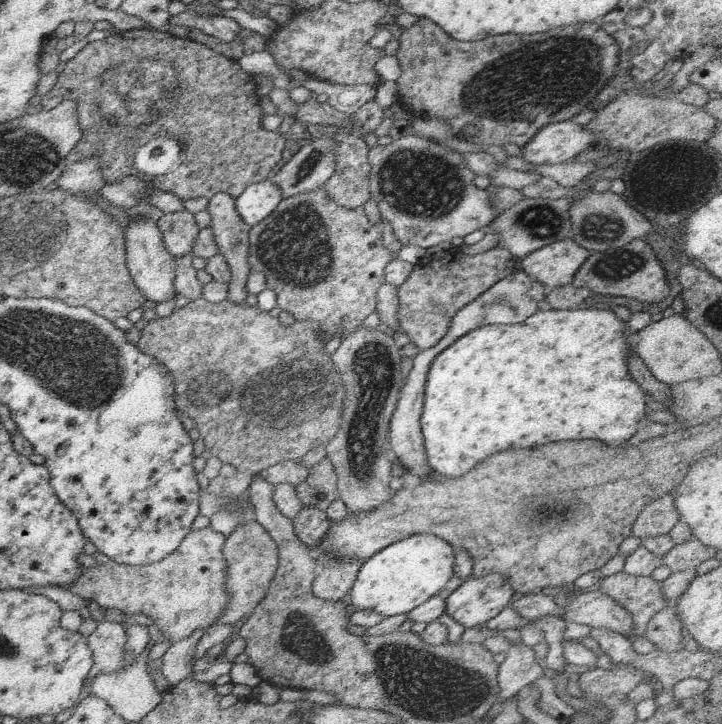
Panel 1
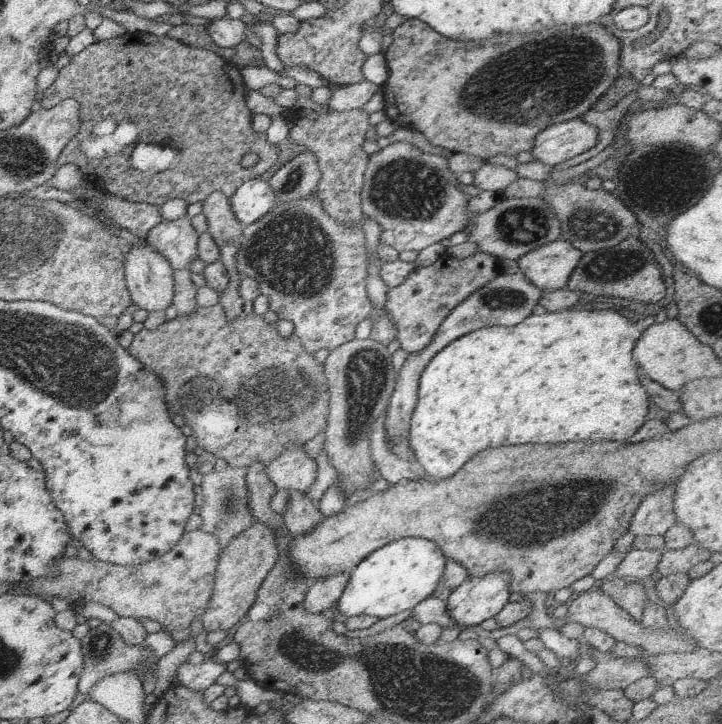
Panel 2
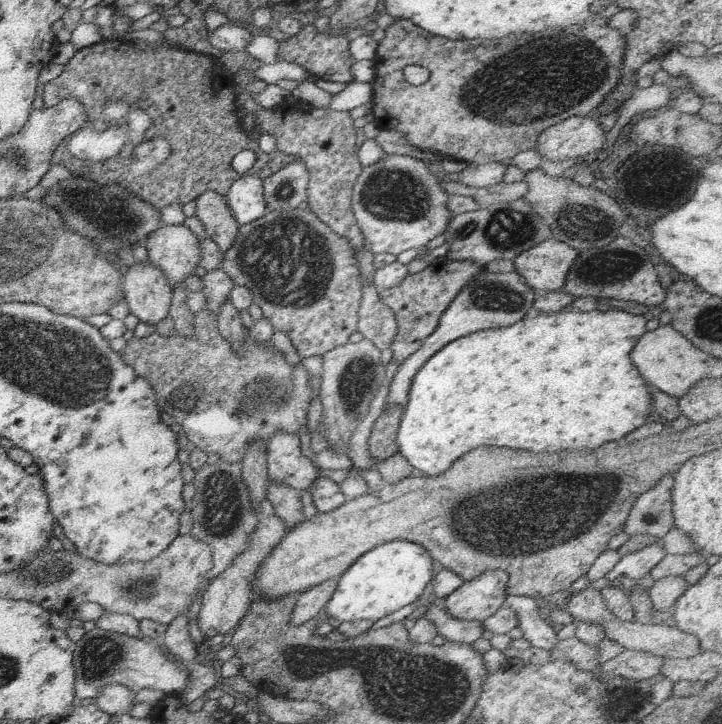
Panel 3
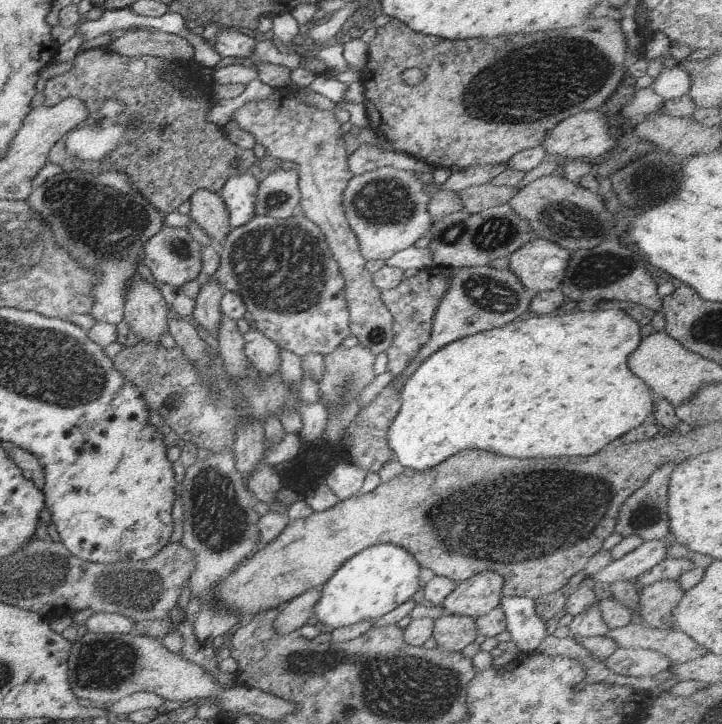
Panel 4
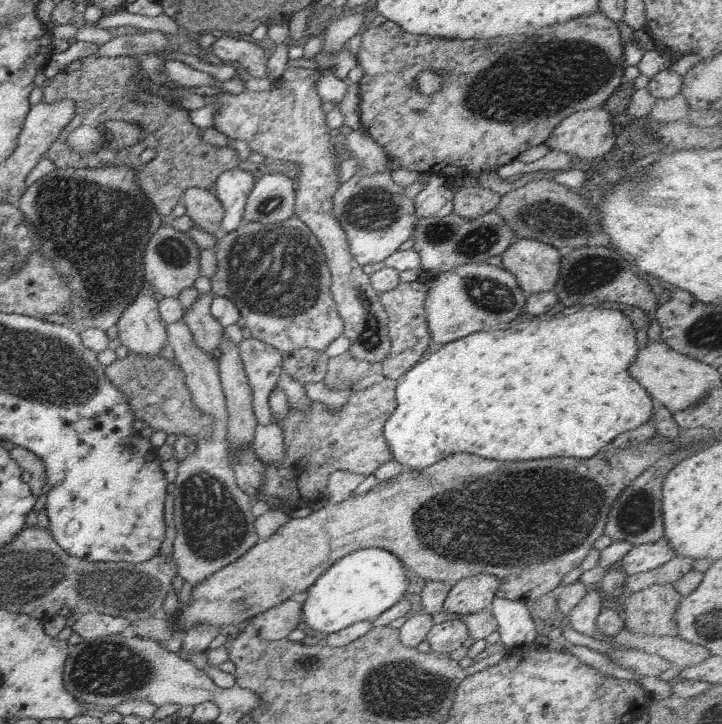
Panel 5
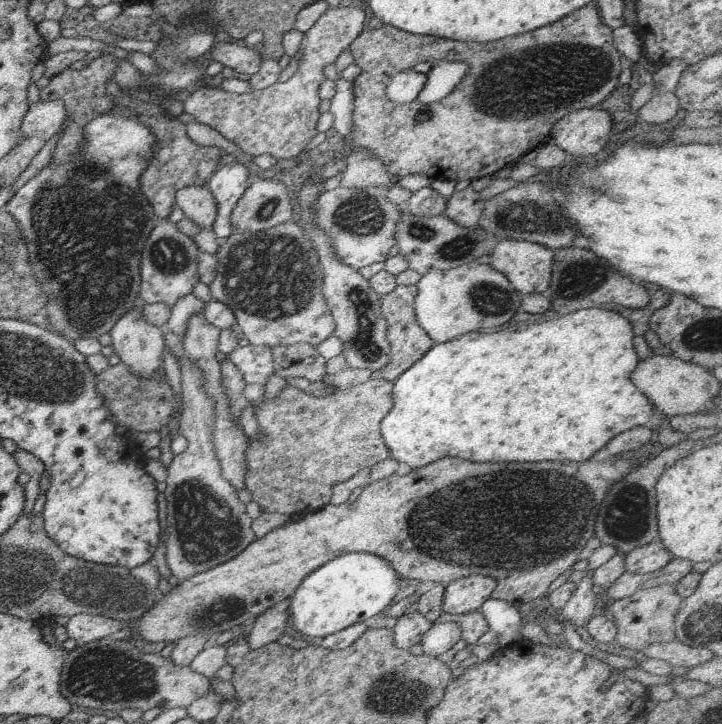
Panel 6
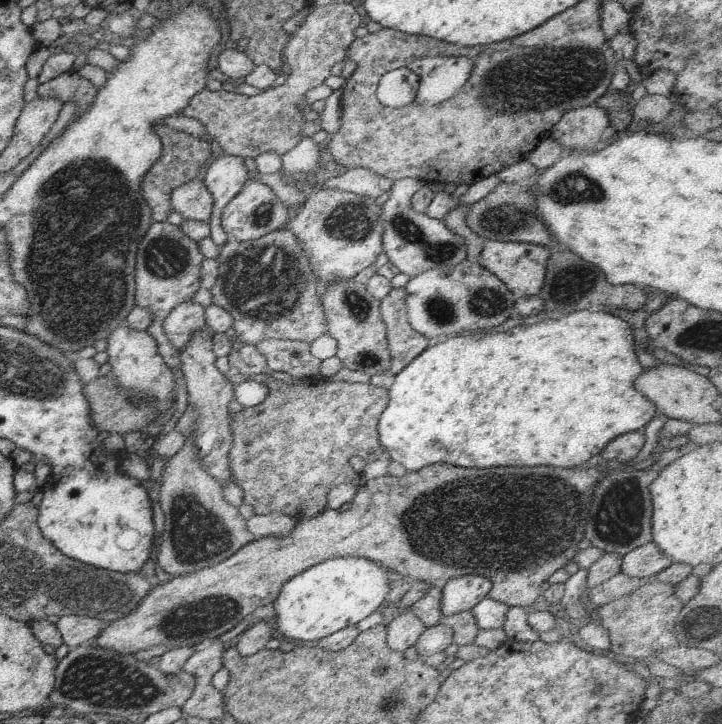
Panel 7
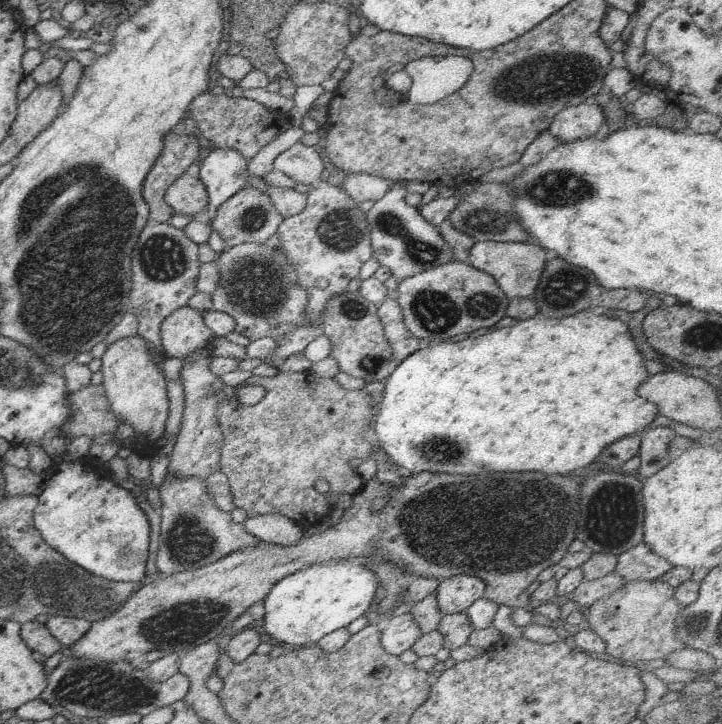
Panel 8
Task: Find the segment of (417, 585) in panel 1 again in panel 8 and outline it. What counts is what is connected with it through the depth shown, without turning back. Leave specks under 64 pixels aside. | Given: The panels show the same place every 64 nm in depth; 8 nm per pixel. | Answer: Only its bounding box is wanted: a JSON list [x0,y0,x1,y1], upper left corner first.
[256,559,379,648]

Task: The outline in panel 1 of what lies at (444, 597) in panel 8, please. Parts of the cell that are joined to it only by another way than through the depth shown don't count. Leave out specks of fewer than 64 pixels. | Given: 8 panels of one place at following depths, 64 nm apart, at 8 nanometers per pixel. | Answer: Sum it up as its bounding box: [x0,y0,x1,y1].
[445,573,514,628]

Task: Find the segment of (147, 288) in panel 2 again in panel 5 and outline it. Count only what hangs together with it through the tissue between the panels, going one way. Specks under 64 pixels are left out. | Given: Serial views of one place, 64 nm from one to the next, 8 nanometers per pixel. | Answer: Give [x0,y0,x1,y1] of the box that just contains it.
[116,291,167,357]

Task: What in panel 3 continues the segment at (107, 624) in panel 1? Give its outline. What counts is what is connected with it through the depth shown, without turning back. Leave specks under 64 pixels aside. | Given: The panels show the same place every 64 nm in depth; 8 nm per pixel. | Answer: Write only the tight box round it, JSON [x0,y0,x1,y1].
[74,628,190,702]

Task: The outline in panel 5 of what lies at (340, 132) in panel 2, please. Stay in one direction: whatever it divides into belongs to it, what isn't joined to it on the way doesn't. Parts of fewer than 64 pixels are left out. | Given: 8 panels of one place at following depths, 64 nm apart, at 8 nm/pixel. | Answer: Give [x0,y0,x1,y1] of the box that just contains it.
[204,76,390,364]

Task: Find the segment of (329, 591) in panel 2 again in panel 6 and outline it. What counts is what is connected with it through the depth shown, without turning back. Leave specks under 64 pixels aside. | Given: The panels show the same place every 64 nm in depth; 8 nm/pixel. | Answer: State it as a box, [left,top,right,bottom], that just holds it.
[247,602,291,648]

